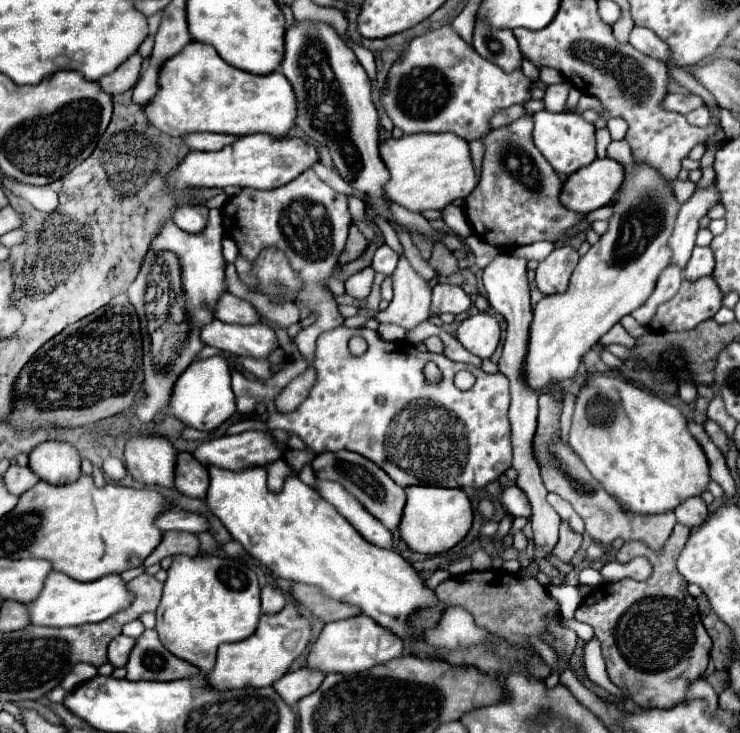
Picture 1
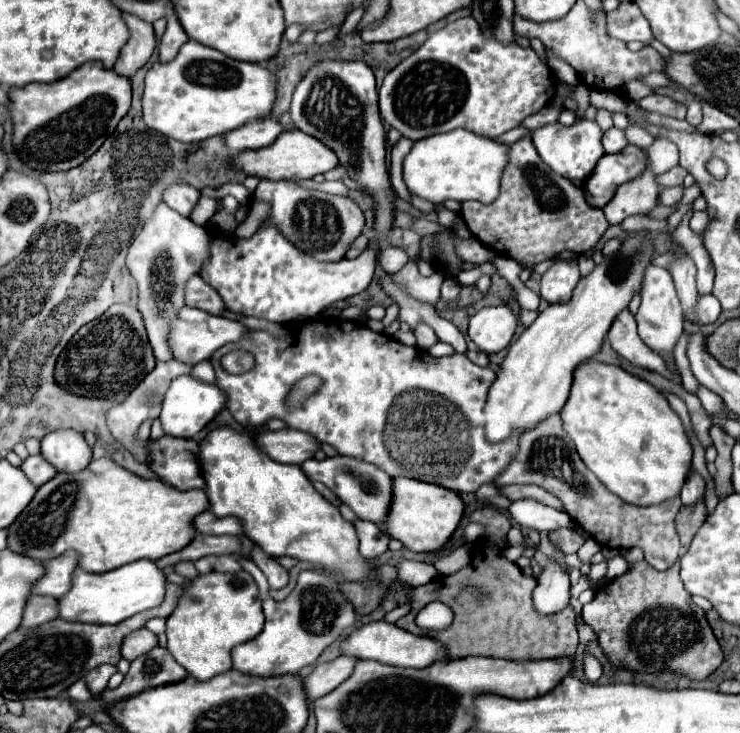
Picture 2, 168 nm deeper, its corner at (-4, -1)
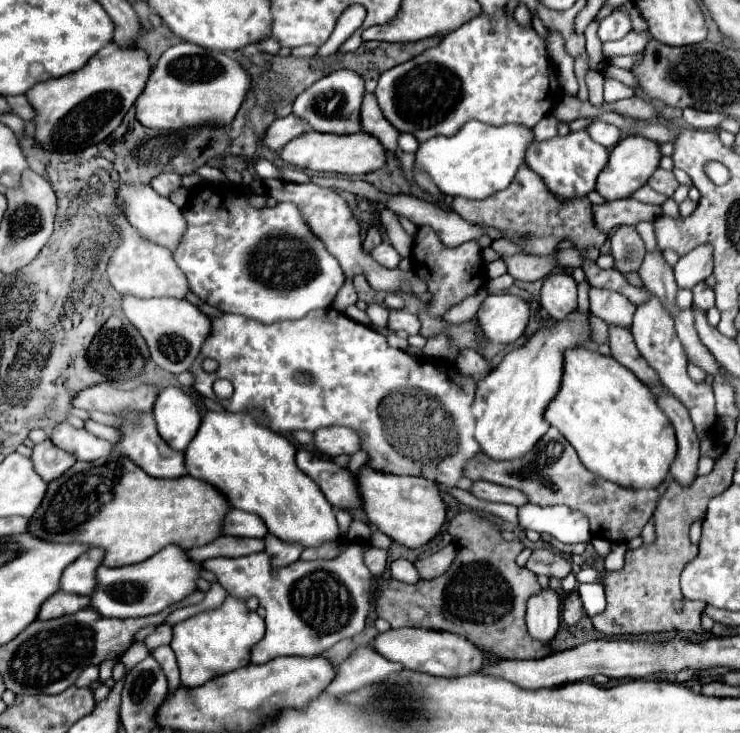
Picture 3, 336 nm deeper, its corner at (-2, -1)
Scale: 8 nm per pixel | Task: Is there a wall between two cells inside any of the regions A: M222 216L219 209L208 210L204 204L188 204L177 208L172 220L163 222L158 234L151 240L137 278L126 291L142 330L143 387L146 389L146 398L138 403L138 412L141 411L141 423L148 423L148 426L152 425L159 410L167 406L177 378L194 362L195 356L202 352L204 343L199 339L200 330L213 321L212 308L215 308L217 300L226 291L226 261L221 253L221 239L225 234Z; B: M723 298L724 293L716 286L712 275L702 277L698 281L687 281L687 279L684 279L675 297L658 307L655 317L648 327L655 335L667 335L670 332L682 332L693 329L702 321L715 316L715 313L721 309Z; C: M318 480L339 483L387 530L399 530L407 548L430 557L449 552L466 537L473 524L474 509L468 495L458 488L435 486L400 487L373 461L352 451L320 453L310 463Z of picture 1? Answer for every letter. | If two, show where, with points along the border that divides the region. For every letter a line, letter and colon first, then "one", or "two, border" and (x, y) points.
A: two, border (209, 210), (205, 226), (197, 233), (188, 233), (171, 220)
B: one
C: two, border (405, 488), (405, 501), (398, 522), (398, 528)

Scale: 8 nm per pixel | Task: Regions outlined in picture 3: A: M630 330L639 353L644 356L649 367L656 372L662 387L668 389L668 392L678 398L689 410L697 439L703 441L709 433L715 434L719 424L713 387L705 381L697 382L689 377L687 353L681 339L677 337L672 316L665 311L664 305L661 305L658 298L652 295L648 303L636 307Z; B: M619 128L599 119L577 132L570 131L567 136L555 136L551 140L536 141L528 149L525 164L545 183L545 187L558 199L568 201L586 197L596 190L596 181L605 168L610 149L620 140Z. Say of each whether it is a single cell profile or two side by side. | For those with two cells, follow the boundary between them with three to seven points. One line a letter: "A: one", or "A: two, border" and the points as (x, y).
A: one
B: two, border (584, 128), (594, 141), (609, 149)

